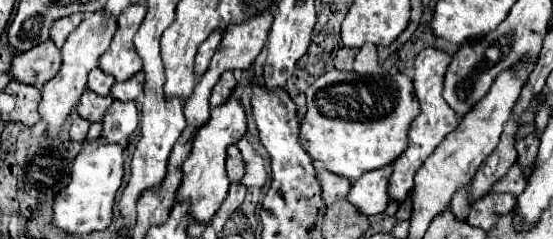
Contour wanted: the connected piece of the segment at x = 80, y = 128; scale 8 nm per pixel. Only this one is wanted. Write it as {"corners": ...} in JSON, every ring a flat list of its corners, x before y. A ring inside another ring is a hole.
{"corners":[[73,114,71,130,69,130,71,140,75,140,75,142,83,142,85,136,87,136,87,130,89,130,89,122,83,122,83,118,79,118,77,114]]}

